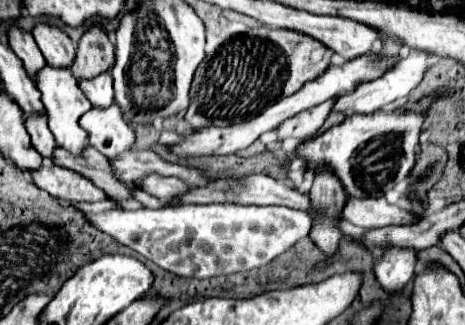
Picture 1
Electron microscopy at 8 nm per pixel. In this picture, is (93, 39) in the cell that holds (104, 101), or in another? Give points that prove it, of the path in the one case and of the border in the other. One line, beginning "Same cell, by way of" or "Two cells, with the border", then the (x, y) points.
Two cells, with the border (79, 81), (92, 79), (96, 76), (99, 76), (100, 74), (103, 74), (104, 72), (111, 71)

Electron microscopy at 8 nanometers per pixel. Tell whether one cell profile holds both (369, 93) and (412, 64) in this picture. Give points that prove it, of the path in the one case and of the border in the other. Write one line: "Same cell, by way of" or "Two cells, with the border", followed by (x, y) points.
Same cell, by way of (395, 89)

